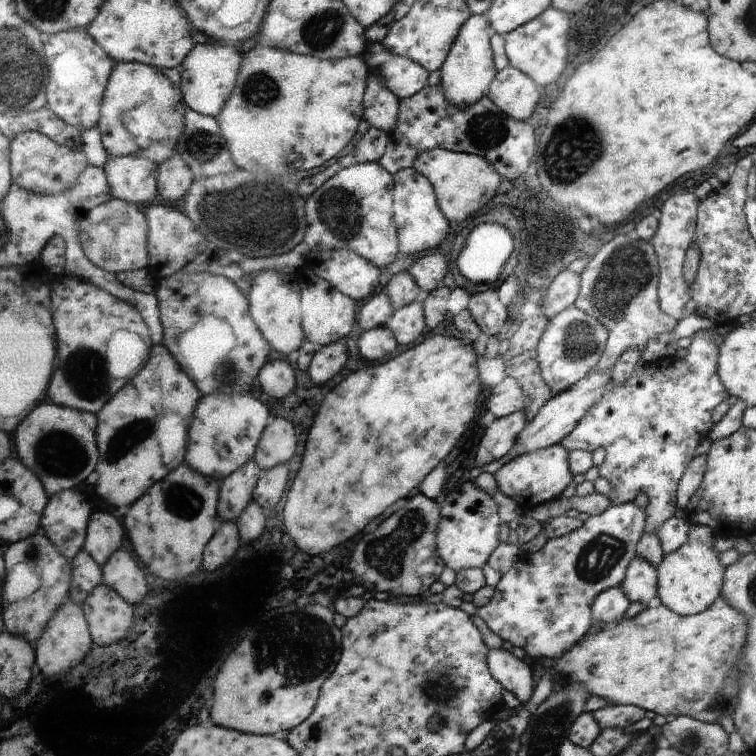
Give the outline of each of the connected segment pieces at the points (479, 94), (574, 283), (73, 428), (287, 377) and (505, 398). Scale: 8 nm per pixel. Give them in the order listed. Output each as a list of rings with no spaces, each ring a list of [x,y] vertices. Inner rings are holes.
[[[473,16],[465,26],[461,28],[461,34],[457,36],[457,42],[453,44],[453,52],[449,54],[449,60],[445,62],[441,70],[441,84],[445,86],[445,92],[449,100],[459,106],[473,106],[481,102],[489,94],[489,88],[493,80],[497,78],[497,62],[495,62],[495,52],[493,52],[493,22],[489,16]]]
[[[567,270],[559,272],[551,280],[551,284],[549,284],[549,288],[539,304],[539,314],[543,314],[547,320],[551,320],[561,310],[571,308],[577,294],[579,294],[579,280],[581,280],[579,274],[573,274]]]
[[[45,402],[21,422],[15,432],[17,456],[29,466],[45,484],[51,496],[73,490],[79,484],[85,484],[85,478],[97,470],[101,450],[97,444],[99,418],[91,412],[81,412],[65,406],[57,406],[53,402]]]
[[[269,360],[259,374],[259,382],[265,394],[283,398],[297,390],[297,372],[293,370],[293,364],[283,360]]]
[[[505,378],[505,382],[495,388],[495,394],[487,406],[495,418],[509,418],[513,412],[523,410],[523,392],[519,382],[515,378]]]

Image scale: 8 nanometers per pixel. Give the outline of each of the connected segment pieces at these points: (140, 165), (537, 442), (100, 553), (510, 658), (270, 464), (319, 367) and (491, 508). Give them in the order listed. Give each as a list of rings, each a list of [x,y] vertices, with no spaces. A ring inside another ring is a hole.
[[[143,154],[109,156],[105,172],[117,200],[127,200],[143,208],[159,200],[159,164],[151,158]]]
[[[585,376],[581,382],[577,382],[575,386],[571,386],[569,390],[565,390],[559,396],[553,396],[551,400],[547,400],[535,414],[535,418],[531,422],[527,422],[523,426],[523,430],[519,432],[513,448],[517,450],[515,456],[523,456],[523,454],[531,454],[531,452],[539,452],[543,448],[549,446],[557,446],[571,430],[575,430],[577,422],[585,416],[585,410],[589,410],[589,406],[595,402],[595,398],[601,394],[603,386],[607,384],[609,376]]]
[[[95,512],[89,524],[89,536],[85,550],[99,562],[101,568],[107,566],[109,558],[117,554],[117,548],[121,546],[125,538],[125,530],[121,526],[121,520],[107,512]]]
[[[491,648],[489,650],[489,672],[505,686],[507,692],[511,692],[521,704],[525,704],[531,694],[531,670],[525,662],[517,660],[511,652],[503,648]]]
[[[273,418],[271,424],[265,428],[265,434],[257,446],[257,454],[253,460],[263,472],[267,472],[279,464],[291,462],[297,454],[297,448],[299,440],[295,424],[285,418]]]
[[[337,342],[333,346],[325,346],[323,350],[319,350],[313,356],[311,368],[307,370],[311,374],[311,378],[317,384],[325,384],[327,380],[331,380],[335,374],[339,374],[347,362],[347,348],[343,342]]]
[[[469,482],[455,488],[441,502],[441,506],[443,510],[437,530],[437,554],[441,554],[441,558],[447,562],[447,568],[457,570],[457,574],[463,570],[481,570],[501,546],[501,520],[493,496]]]

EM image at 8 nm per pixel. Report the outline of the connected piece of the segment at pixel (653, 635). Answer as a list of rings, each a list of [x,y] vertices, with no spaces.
[[[717,598],[705,612],[695,616],[677,616],[665,606],[653,602],[633,618],[615,622],[613,628],[603,628],[585,634],[567,654],[545,666],[545,676],[553,682],[553,692],[583,690],[587,696],[597,696],[607,706],[637,706],[645,712],[663,714],[669,718],[689,716],[707,724],[715,724],[719,716],[731,716],[737,704],[739,682],[733,666],[745,646],[745,618],[725,600]]]

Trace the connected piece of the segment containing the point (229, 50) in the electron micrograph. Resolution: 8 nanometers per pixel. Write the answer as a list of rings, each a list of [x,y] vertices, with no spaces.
[[[213,40],[209,44],[197,44],[189,54],[189,58],[185,60],[185,64],[181,66],[181,90],[187,106],[203,116],[219,118],[237,86],[241,64],[243,64],[243,54],[235,50],[235,46],[231,44],[221,46]]]

